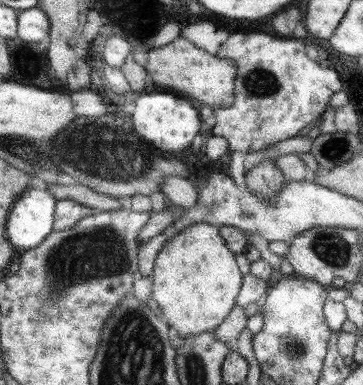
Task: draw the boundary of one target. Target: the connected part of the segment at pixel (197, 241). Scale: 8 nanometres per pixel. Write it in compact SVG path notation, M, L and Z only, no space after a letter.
M196 223L182 229L163 246L155 258L151 294L157 305L161 307L169 325L172 325L181 337L213 332L228 319L229 312L235 308L235 299L243 279L233 253L244 254L249 245L248 234L237 227L223 225L218 228L208 223Z

